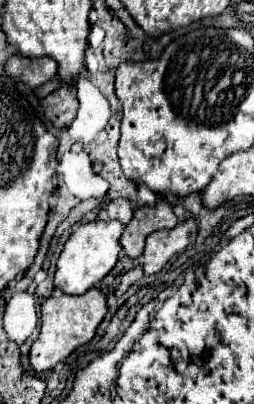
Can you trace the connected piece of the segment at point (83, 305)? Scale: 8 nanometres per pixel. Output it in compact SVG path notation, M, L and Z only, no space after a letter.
M93 288L89 290L89 294L81 294L81 298L73 298L67 294L51 296L41 304L41 310L41 332L29 350L29 366L33 368L33 372L49 372L57 362L65 360L75 348L87 344L95 336L99 322L107 314L107 298L101 290Z

